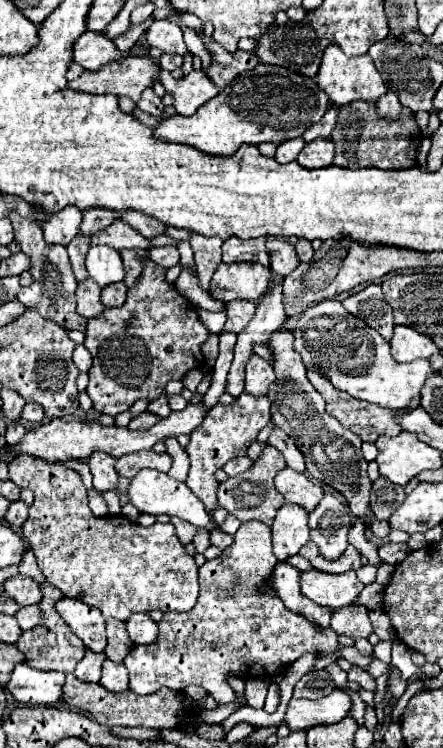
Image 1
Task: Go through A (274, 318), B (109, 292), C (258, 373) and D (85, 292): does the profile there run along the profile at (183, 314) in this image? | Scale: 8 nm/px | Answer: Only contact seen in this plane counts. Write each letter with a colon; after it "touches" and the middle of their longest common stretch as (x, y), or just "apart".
A: apart
B: touches (122, 304)
C: apart
D: touches (97, 315)

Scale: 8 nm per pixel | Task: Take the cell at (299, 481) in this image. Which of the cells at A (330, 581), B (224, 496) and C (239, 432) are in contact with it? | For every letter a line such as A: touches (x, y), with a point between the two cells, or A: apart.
A: apart
B: touches (275, 485)
C: apart

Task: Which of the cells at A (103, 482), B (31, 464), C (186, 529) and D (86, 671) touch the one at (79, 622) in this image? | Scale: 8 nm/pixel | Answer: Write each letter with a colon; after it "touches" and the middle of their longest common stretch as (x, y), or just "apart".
A: apart
B: touches (87, 604)
C: apart
D: touches (95, 651)

